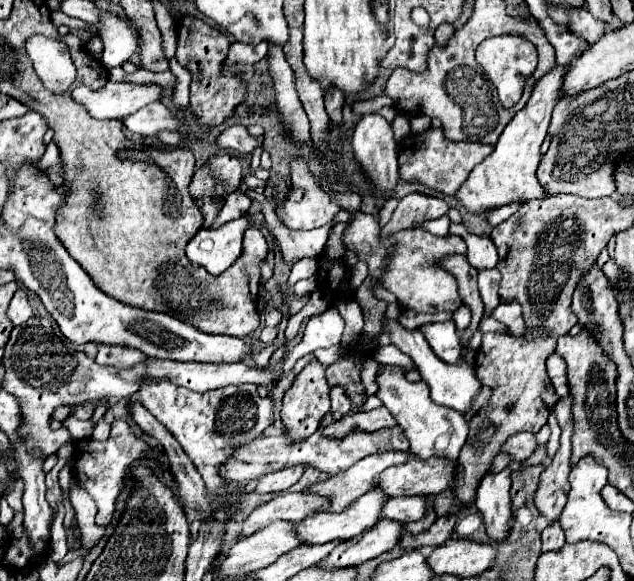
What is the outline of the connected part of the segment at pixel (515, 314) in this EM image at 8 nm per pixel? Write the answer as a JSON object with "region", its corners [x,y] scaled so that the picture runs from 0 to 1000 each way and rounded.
{"region":[[[803,520],[803,523],[787,523],[781,534],[778,534],[778,547],[793,554],[797,561],[806,561],[803,568],[812,575],[812,578],[828,578],[828,568],[831,568],[831,558],[825,551],[825,537],[822,537],[822,523],[819,520]]]}

